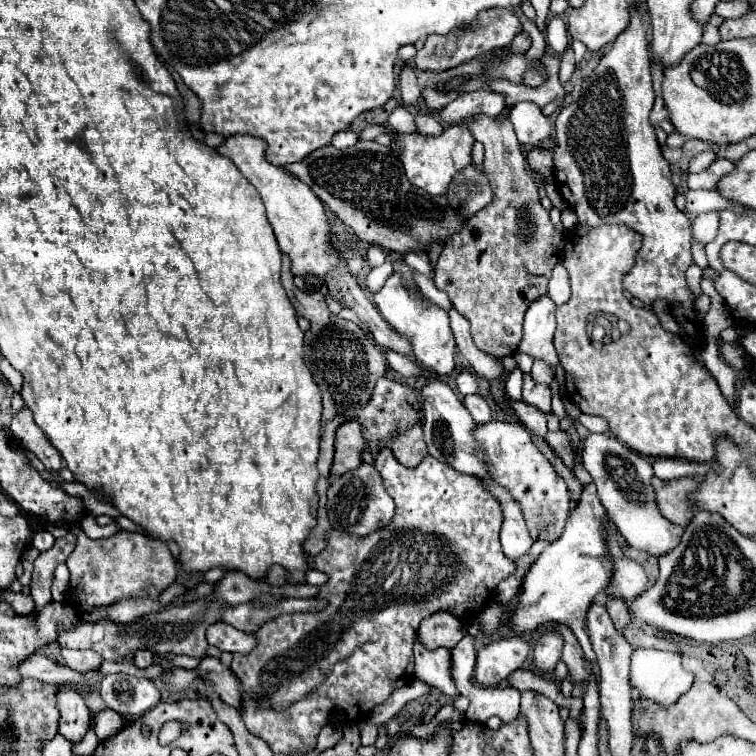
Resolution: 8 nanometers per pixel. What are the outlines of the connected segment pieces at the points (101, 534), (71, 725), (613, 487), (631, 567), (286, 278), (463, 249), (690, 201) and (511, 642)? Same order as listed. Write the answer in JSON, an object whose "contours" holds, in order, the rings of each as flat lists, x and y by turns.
{"contours":[[[91,514,85,516,85,534,87,534,89,538,93,538,93,540,97,540,97,538,107,538,107,536,117,534,117,532,119,532,117,524,99,526,99,524,95,522,95,516,91,516]],[[61,688,59,694,59,732,72,743,78,744,91,722,91,710,85,706,85,700,81,694,69,688]],[[589,434,585,438,583,464,597,486,597,494,607,510,607,516,617,526,629,546,647,552,653,558,659,558,661,554,667,554,667,550,673,550,677,546,683,528,673,526,667,518,659,514,655,490,651,486,653,468,643,456,639,456,625,444,619,444,619,440,613,436]],[[605,522,603,526,605,526,607,538,609,538,609,546,615,548,613,554,617,554,617,558,615,558,615,576,613,576,613,582,609,586,609,592,621,596,623,600,631,600,637,594,641,594,643,590,647,590,649,578,643,572,643,568,625,554,625,542,619,536,619,532,613,530,613,526,609,522]],[[283,256,281,282,283,282,283,288,287,290,287,296,293,304,293,308,297,310,297,314,311,320,311,328,305,332,305,352,303,354,305,354,307,368,311,370,315,382,319,384,319,388,323,392,323,418,321,418,323,440,321,440,321,452,319,452,319,460,317,460,317,468,321,470,321,476,317,482,317,494,321,496,319,512,317,512,319,524,311,530,311,534,305,542,305,552,309,556,317,556,317,554,321,554,321,550,325,550,325,546,327,546,325,536,331,530,329,520,327,520,327,512,325,512,325,494,329,488,329,470,331,470,333,454,335,454,335,432,345,420,353,420,357,416,357,410,361,410,361,406,365,406,365,402,369,402,375,382,379,378,383,378,387,372,387,362,385,362,383,350,357,324,333,316,325,304,325,298,315,298,315,294,301,292,293,284,293,274,289,272,289,258,287,256]],[[479,114,467,118,471,132,475,134,475,140,483,142,485,146,485,160,483,170,487,178,491,180,491,188,495,192,493,202,481,210,477,216,473,216,457,234,449,236,445,242,445,248,437,260,433,282,439,290,443,290,457,308,459,314,463,314,471,322,471,336,473,342,479,346,479,350,485,350,487,354,493,354,495,358,513,356,517,352,521,330,523,330,523,316,531,302,547,294,547,282,551,278,553,266,561,260,563,254,563,236,555,230,549,212,543,210,537,194,537,184,527,172,525,158,521,154,521,144,515,138,513,126,507,120,495,122,495,118]],[[687,190,687,214,689,218,695,218,707,210,723,210,723,208,739,208,739,204,721,200,717,192,713,190]],[[523,638,493,640,477,650,475,662,475,682,479,686,491,688,501,684,513,670,521,668,529,654,529,644]]]}

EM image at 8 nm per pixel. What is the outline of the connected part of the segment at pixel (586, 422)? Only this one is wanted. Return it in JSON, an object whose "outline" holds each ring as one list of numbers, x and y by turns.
{"outline":[[579,414,577,418,589,432,607,432,609,426,607,426,607,420,599,418,599,416,585,416,585,414]]}

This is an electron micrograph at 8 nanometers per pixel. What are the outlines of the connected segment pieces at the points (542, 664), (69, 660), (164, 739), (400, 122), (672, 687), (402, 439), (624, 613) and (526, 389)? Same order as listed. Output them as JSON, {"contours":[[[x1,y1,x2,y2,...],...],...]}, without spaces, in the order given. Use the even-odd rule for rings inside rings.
{"contours":[[[547,628,547,632,537,640,535,650,533,650,533,662,539,672,551,672,555,664,561,660,561,648,563,648,563,638,559,632,553,628]],[[63,648,61,658,69,668,73,668,81,674,95,672,101,664,101,658,93,650,67,650,67,648]],[[175,721,164,724,158,736,160,745,165,746,177,739,181,735,181,732,183,732,182,729,181,724]],[[399,106,397,110,393,110,391,112,391,116,389,116,389,124,391,124,391,128,393,130,397,130,397,132,405,132,405,134,415,134,417,132,417,124,415,124,415,120,413,120,413,116,403,108,403,106]],[[645,648,633,650,631,686,633,686,635,694,639,694,639,696,645,696,663,706,671,706,673,702,677,702,681,698,681,694,685,694,691,688,693,678,695,676,683,668,681,654,677,654,677,652,661,652,661,650,645,650]],[[417,422,409,430,403,430,401,434,393,436,389,448,397,458,397,462,401,462,403,466,415,468,429,454,423,440,423,424]],[[608,592,606,594,608,596,606,602,608,614,612,619,615,628,621,630,626,622,629,621,627,605,621,598,615,597]],[[523,376,523,400,537,406,543,414,551,412,551,390,545,384,533,382,531,376]]]}

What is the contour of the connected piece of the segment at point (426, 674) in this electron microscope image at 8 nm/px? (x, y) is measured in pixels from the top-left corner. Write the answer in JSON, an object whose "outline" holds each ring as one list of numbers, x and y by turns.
{"outline":[[415,638,413,654,415,654,415,676,421,682,441,690,443,694,451,698,459,696,451,678,451,650,449,648,427,650,421,644,421,640]]}

